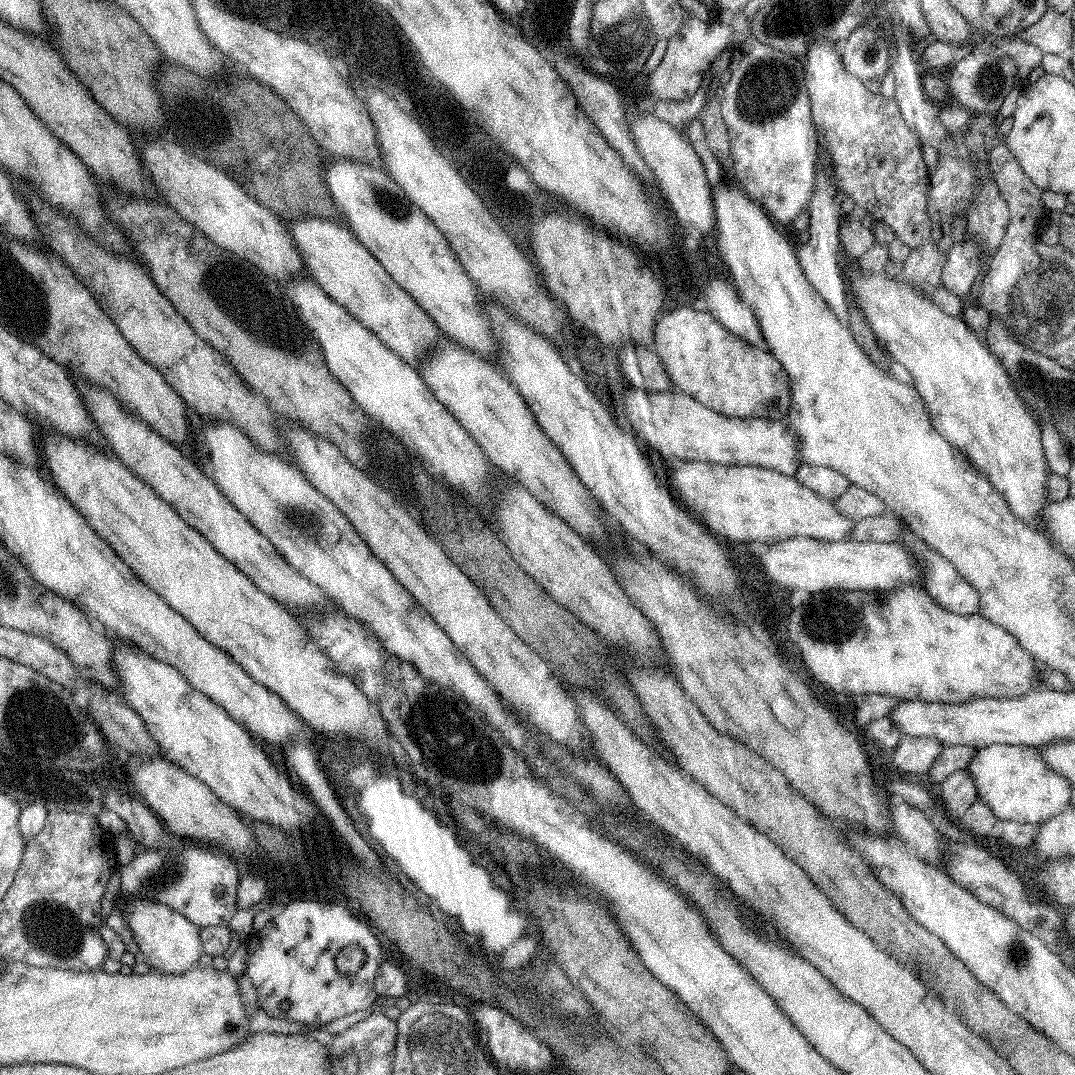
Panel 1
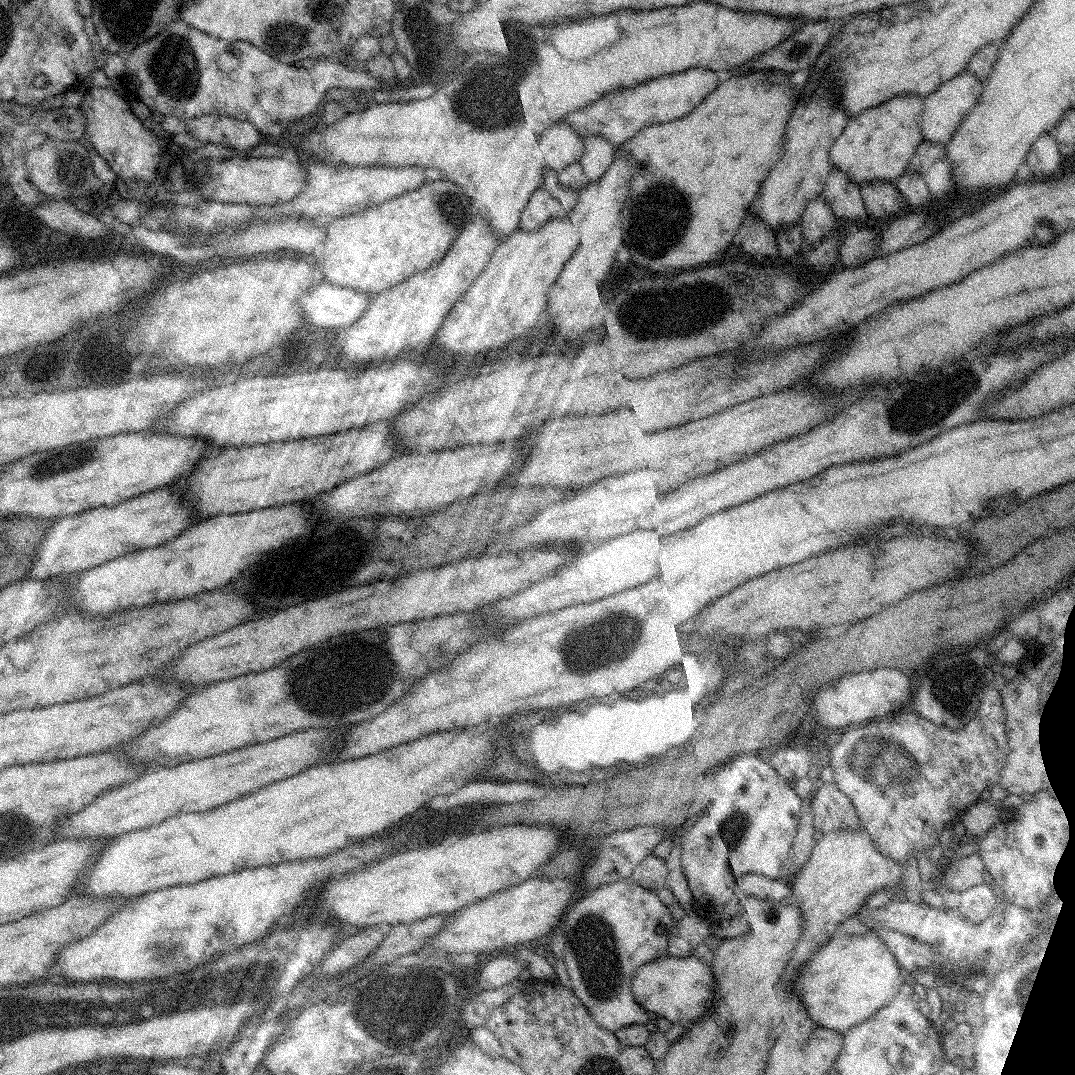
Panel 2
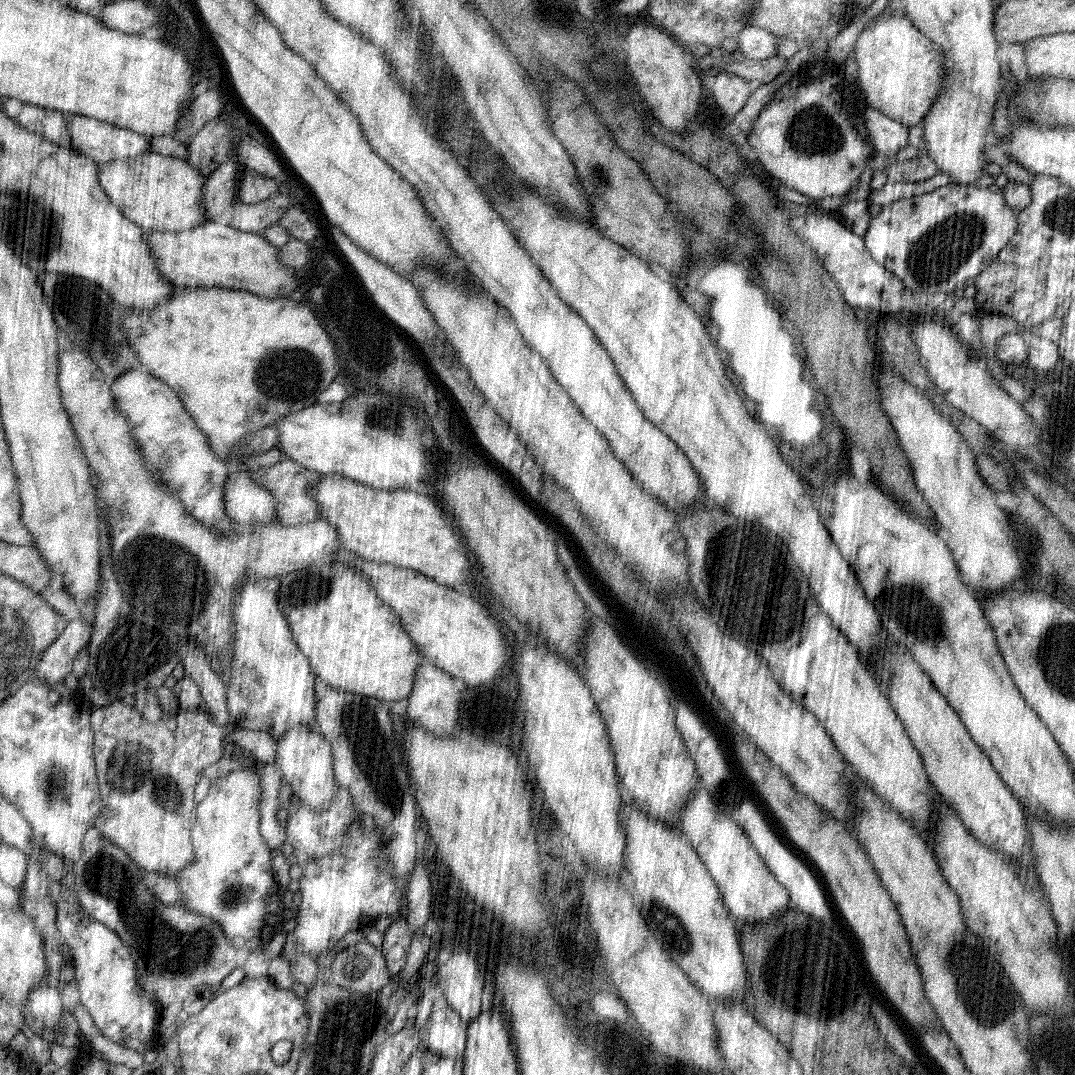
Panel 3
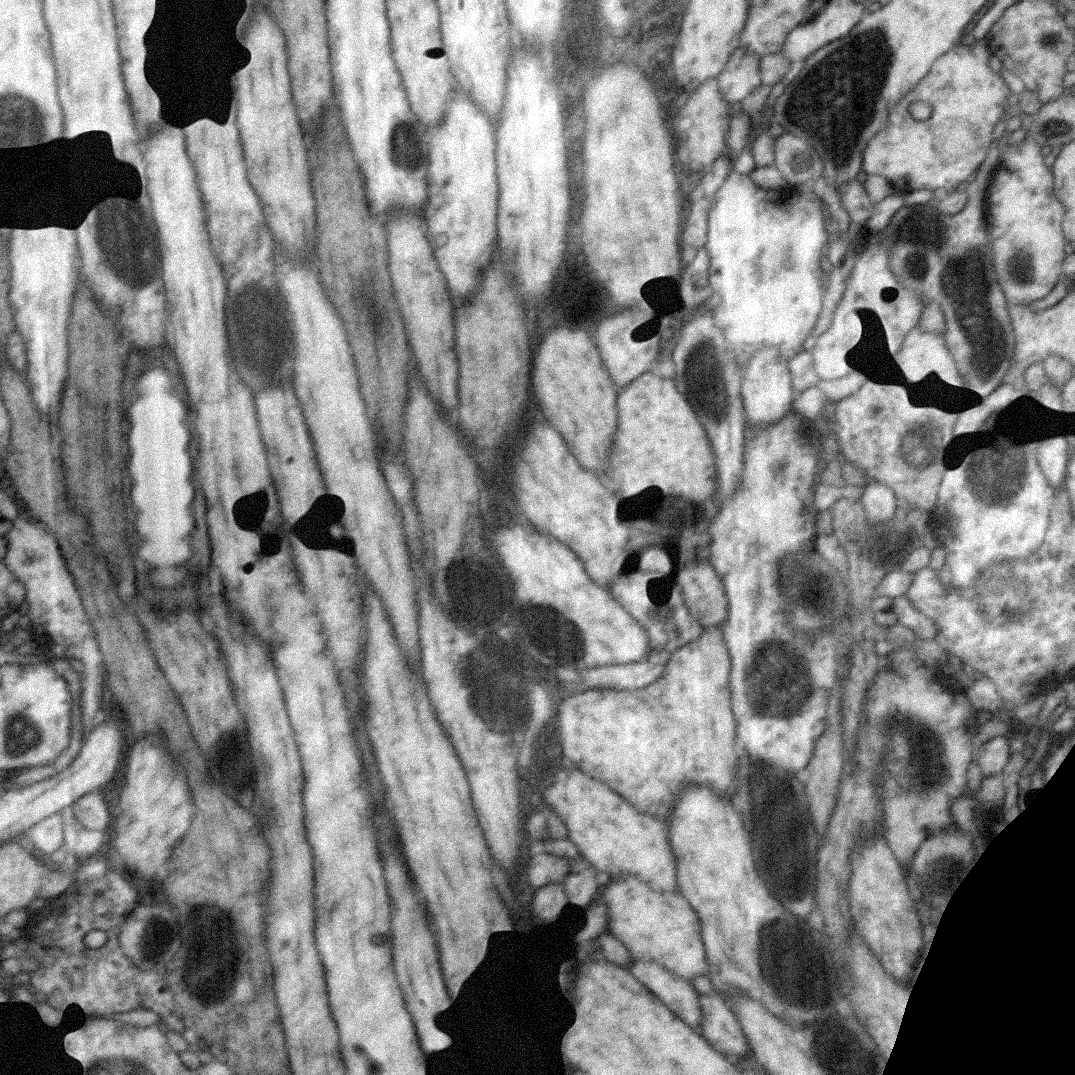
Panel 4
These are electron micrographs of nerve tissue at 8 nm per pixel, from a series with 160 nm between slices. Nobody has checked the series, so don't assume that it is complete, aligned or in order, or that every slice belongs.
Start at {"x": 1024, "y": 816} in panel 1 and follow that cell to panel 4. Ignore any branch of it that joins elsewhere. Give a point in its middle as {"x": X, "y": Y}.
{"x": 652, "y": 924}

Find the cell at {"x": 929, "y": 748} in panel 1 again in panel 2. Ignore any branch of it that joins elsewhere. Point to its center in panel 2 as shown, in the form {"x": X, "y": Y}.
{"x": 818, "y": 223}

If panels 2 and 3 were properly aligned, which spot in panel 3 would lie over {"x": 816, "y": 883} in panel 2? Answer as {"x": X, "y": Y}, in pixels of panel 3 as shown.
{"x": 846, "y": 38}

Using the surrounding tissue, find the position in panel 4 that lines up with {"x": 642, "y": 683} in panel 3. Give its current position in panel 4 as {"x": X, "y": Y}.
{"x": 446, "y": 289}

